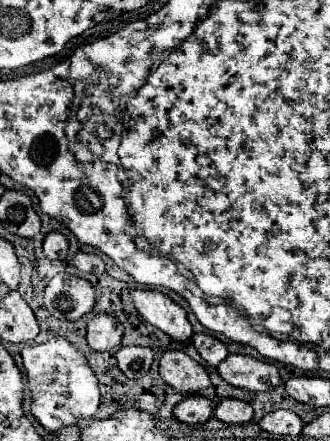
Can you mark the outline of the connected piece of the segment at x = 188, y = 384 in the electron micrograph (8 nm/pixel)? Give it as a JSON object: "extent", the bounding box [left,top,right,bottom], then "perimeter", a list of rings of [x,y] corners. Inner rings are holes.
{"extent":[159,350,209,394],"perimeter":[[[167,350],[159,362],[161,378],[179,392],[197,394],[209,386],[207,370],[181,350]]]}

